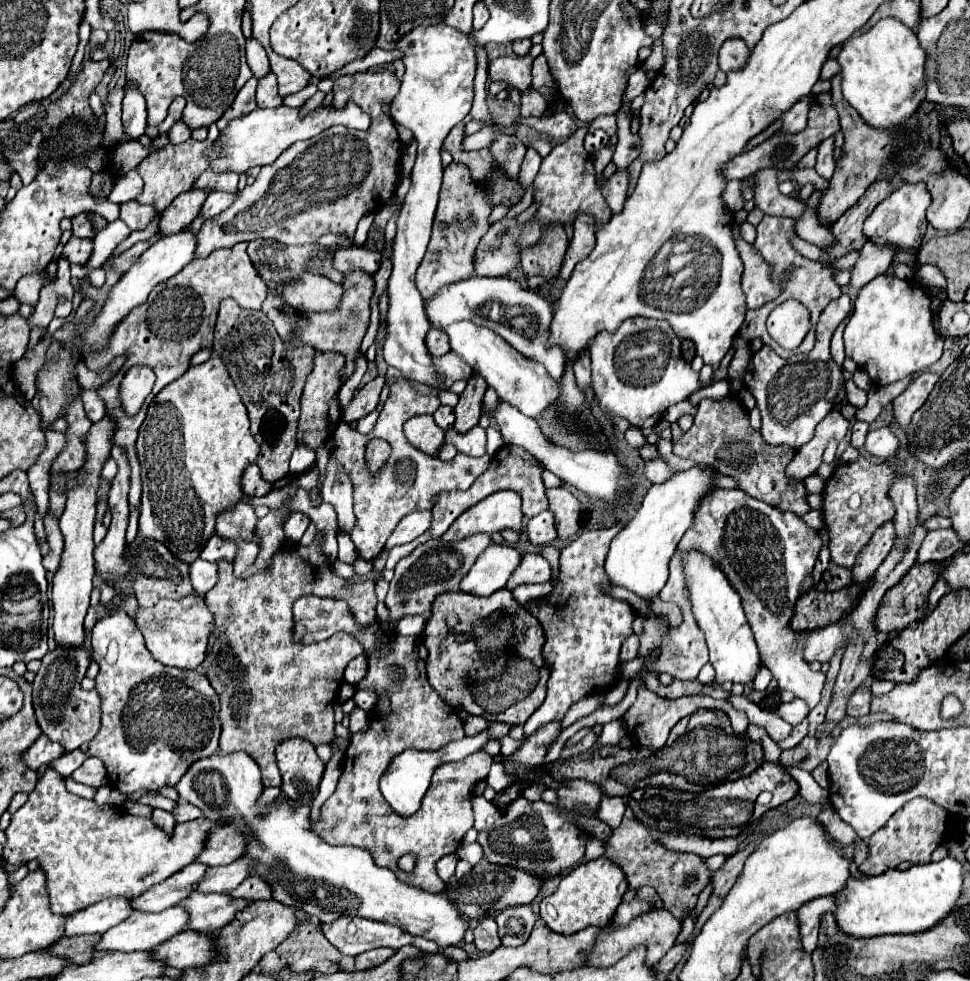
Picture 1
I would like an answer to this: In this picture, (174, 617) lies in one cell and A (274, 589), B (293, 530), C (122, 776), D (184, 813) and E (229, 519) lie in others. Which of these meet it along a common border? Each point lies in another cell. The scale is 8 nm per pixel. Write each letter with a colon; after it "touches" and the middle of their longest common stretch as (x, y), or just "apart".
A: touches (210, 632)
B: apart
C: touches (153, 656)
D: apart
E: apart

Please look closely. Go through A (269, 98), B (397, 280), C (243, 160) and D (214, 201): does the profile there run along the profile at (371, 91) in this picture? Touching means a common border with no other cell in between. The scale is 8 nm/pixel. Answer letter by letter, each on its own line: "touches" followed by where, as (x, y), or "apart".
A: apart
B: touches (397, 94)
C: touches (330, 127)
D: touches (225, 208)

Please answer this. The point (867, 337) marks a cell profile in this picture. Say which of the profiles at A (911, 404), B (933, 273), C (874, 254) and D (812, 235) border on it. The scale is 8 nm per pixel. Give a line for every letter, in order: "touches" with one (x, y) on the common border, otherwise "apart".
A: touches (921, 372)
B: touches (919, 284)
C: touches (872, 279)
D: apart

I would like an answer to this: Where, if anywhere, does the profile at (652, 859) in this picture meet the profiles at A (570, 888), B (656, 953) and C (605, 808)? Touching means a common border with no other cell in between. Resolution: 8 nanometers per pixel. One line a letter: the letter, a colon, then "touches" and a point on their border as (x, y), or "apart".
A: touches (620, 868)
B: touches (673, 914)
C: touches (622, 818)

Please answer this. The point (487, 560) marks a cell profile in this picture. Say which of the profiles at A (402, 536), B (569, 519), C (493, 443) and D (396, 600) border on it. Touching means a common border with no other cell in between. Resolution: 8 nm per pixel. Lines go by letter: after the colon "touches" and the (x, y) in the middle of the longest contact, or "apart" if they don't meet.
A: apart
B: apart
C: apart
D: touches (473, 564)

